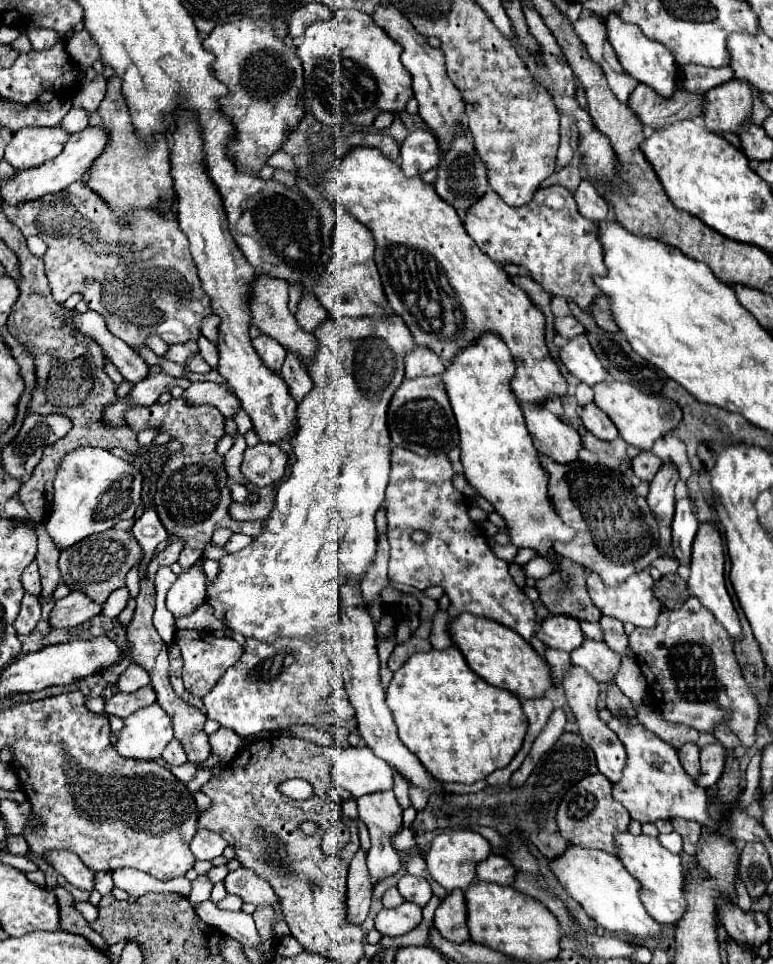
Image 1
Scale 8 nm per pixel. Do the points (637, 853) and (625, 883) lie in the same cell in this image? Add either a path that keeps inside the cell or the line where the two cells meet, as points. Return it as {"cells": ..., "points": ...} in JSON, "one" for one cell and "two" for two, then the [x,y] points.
{"cells":"two","points":[[619,857],[624,867],[631,873],[631,876],[634,876],[641,883],[640,899],[643,901],[647,912],[651,915],[651,918],[662,924]]}

